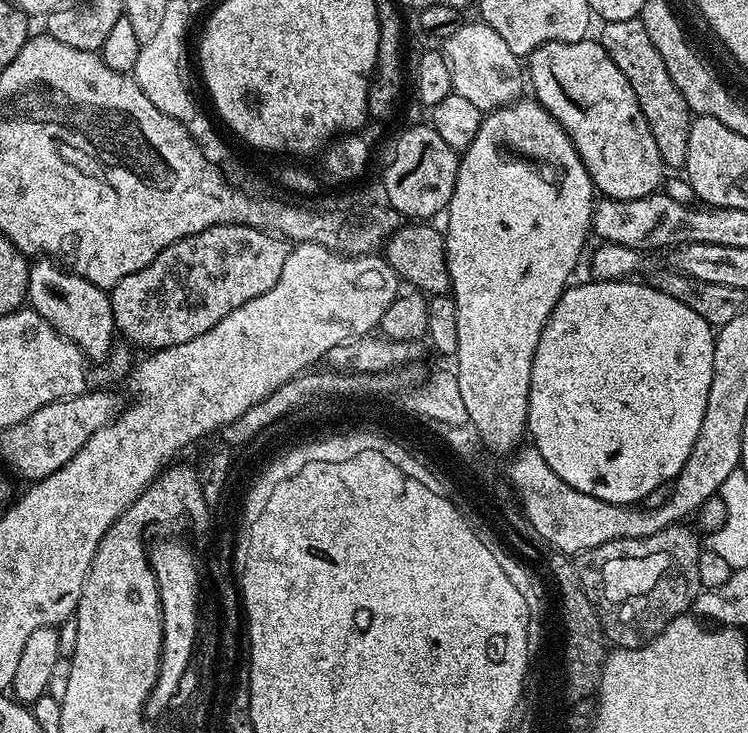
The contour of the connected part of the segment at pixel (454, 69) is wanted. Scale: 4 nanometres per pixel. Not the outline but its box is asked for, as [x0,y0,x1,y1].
[442,22,526,114]

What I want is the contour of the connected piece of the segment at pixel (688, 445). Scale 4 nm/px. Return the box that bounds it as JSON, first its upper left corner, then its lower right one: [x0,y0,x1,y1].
[526,278,716,506]

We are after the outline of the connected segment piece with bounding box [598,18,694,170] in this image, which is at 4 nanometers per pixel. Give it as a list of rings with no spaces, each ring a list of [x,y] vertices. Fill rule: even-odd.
[[[638,18],[610,20],[599,26],[601,28],[598,43],[606,50],[606,54],[610,54],[614,66],[618,66],[622,74],[626,74],[630,82],[630,90],[634,90],[642,106],[642,114],[646,114],[650,134],[654,134],[654,143],[658,146],[658,154],[662,154],[664,163],[669,169],[683,169],[694,113],[686,106],[686,98],[678,94],[678,86],[674,86],[674,78],[670,78],[670,70],[666,70],[666,62],[662,62],[662,54],[658,54],[654,42],[650,42],[650,34],[646,34],[646,26],[642,26]]]

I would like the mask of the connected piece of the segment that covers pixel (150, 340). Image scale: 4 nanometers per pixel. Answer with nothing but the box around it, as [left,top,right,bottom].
[110,224,289,350]

